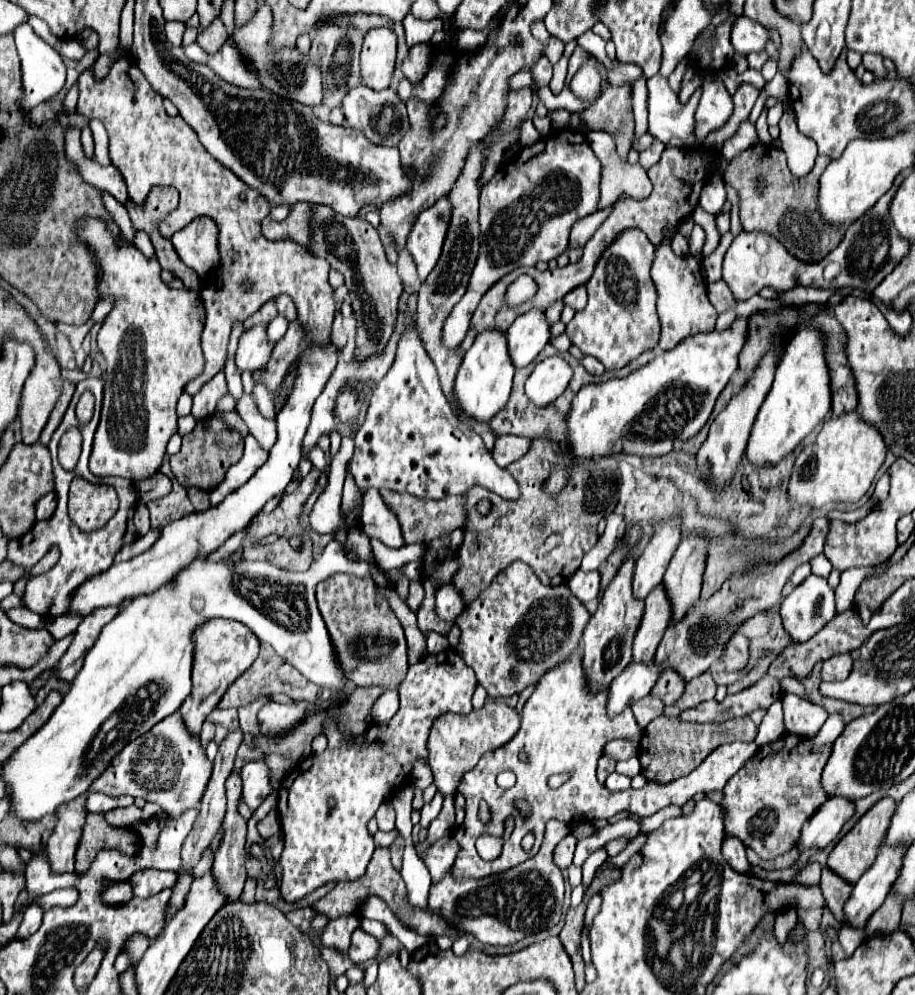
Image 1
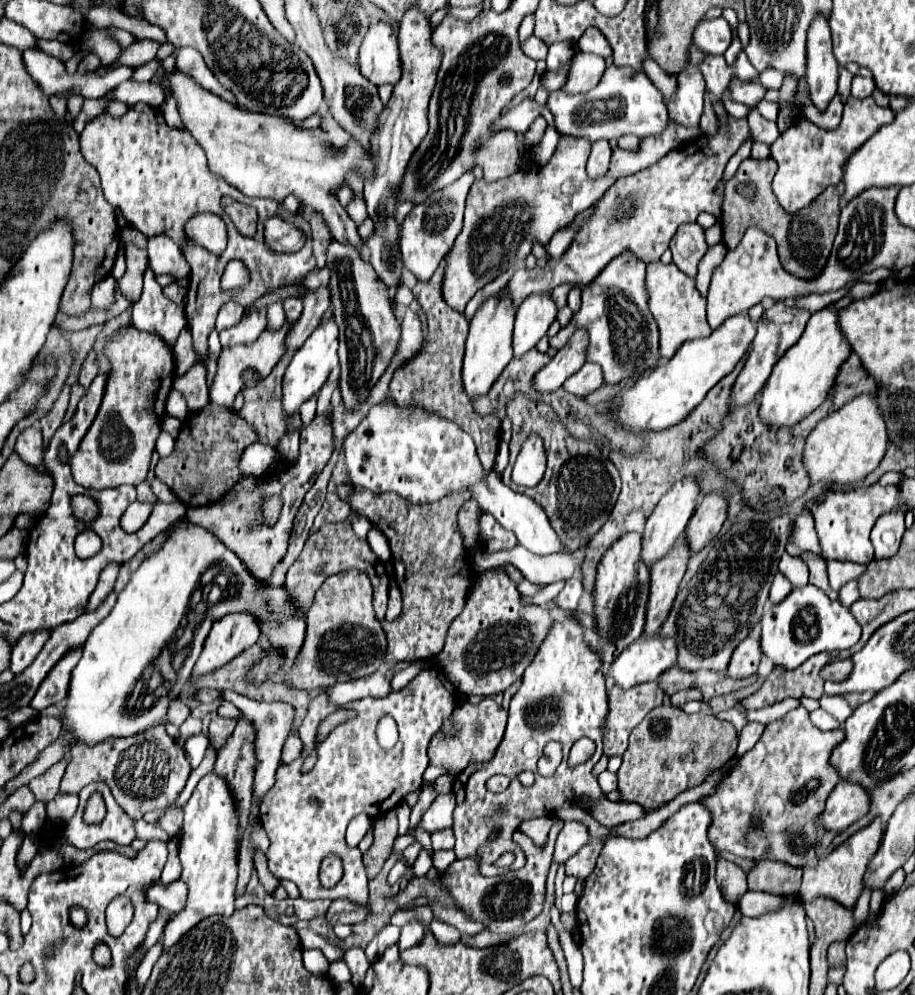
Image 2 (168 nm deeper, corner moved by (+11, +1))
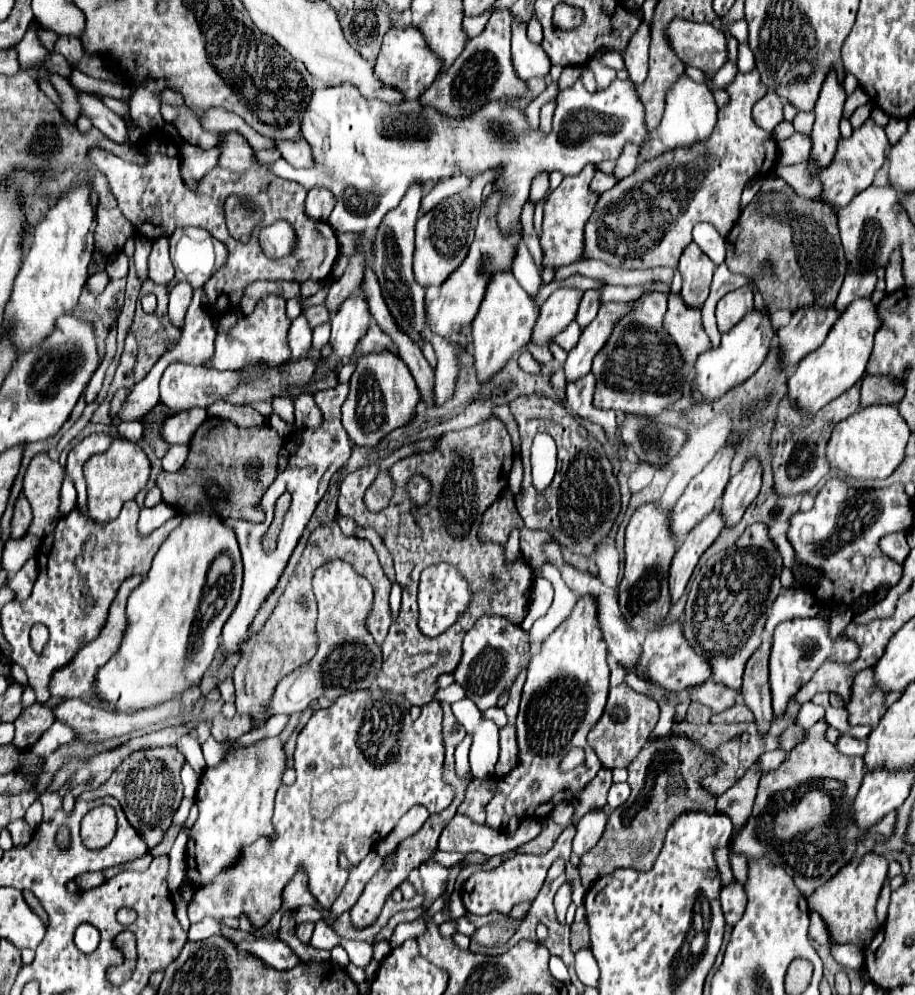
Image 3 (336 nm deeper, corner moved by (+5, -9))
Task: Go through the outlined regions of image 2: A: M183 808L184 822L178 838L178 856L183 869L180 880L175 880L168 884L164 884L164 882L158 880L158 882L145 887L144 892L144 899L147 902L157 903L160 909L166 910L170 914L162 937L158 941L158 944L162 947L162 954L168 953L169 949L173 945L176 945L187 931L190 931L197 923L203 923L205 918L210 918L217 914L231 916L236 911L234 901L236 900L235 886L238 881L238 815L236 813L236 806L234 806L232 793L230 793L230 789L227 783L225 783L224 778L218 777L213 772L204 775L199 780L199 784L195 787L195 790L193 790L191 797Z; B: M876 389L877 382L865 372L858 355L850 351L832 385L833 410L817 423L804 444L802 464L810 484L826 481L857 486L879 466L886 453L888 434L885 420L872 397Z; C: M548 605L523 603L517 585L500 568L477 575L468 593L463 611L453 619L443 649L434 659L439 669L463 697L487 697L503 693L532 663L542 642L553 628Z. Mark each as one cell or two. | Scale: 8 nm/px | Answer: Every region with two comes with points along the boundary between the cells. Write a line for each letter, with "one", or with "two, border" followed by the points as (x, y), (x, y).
A: two, border (180, 880), (186, 887), (185, 903), (179, 911), (170, 914)
B: two, border (871, 394), (862, 393), (839, 408), (833, 409)
C: one

